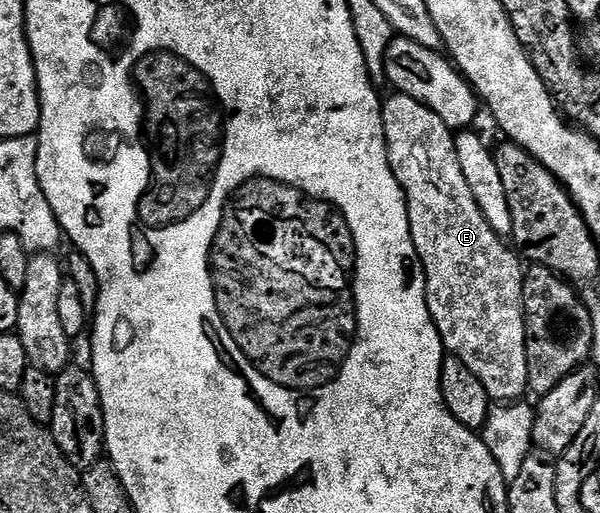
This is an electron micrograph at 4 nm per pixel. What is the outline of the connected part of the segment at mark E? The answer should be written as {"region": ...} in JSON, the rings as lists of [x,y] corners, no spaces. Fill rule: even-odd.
{"region":[[[391,94],[383,100],[383,129],[389,166],[403,187],[413,246],[427,279],[429,314],[441,334],[444,349],[458,360],[463,360],[465,366],[481,378],[481,386],[485,386],[492,401],[522,401],[529,392],[527,327],[523,317],[524,261],[510,247],[507,249],[503,245],[506,244],[504,237],[497,235],[489,222],[485,222],[485,216],[473,198],[473,190],[469,190],[469,182],[465,182],[465,174],[461,174],[453,129],[445,126],[440,116],[433,114],[433,110],[419,100]]]}

